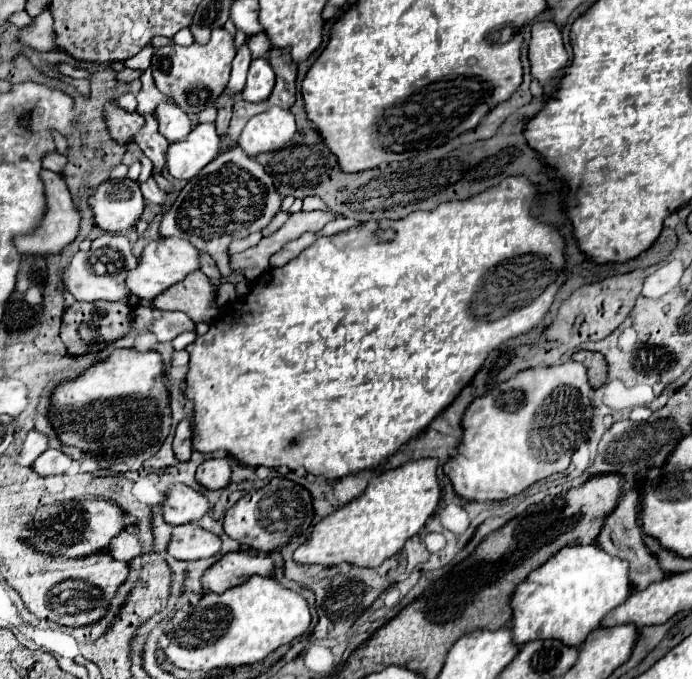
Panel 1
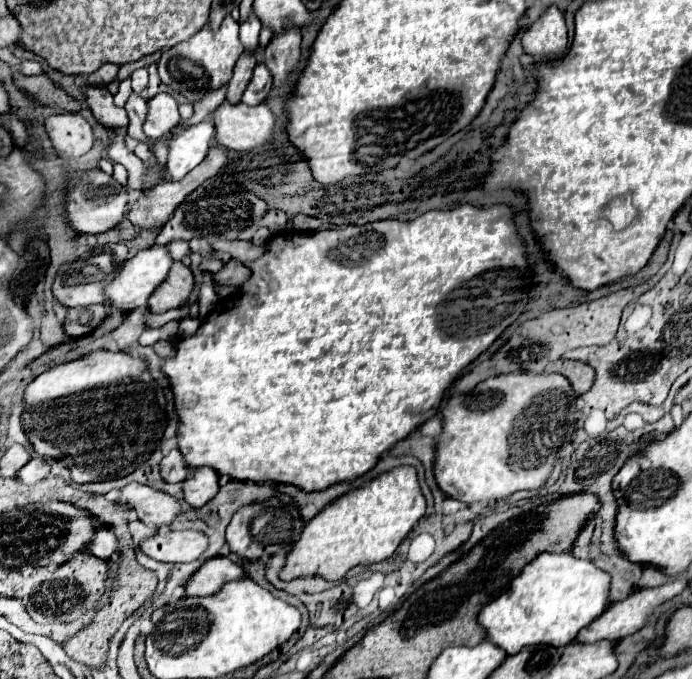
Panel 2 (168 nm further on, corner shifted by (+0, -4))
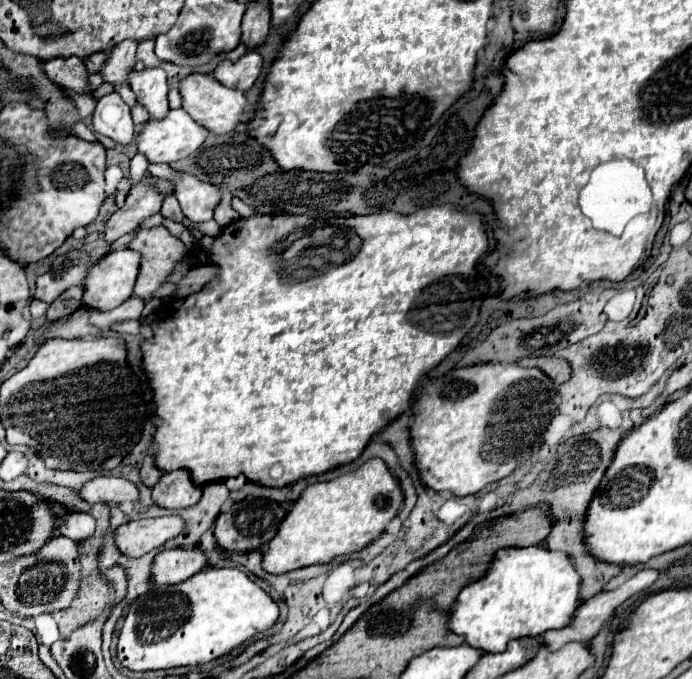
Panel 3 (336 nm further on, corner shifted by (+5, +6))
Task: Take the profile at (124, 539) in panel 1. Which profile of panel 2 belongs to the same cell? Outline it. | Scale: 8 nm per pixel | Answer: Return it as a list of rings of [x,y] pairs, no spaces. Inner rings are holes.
[[[102,527],[102,529],[96,531],[94,543],[90,543],[90,549],[88,551],[92,555],[104,559],[104,561],[110,561],[118,553],[118,539],[116,539],[116,535],[110,529]]]

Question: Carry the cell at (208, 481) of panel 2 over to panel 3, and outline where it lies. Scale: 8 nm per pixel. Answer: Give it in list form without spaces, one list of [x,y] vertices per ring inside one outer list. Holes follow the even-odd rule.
[[[171,471],[165,473],[151,493],[155,505],[165,509],[185,509],[199,501],[201,489],[193,485],[187,471]]]

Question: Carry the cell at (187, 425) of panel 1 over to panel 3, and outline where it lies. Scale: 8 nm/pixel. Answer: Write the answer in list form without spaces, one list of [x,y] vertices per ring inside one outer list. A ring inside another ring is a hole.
[[[149,455],[149,457],[145,457],[143,459],[143,463],[141,463],[141,469],[139,469],[139,477],[141,477],[141,481],[143,481],[143,485],[147,485],[147,487],[153,487],[155,485],[155,481],[157,479],[161,479],[161,471],[153,465],[153,457]]]

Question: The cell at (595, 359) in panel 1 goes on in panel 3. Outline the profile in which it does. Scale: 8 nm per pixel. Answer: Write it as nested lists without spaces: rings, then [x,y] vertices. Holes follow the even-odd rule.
[[[523,357],[517,359],[517,365],[541,369],[553,383],[565,383],[569,379],[569,363],[559,357]]]

